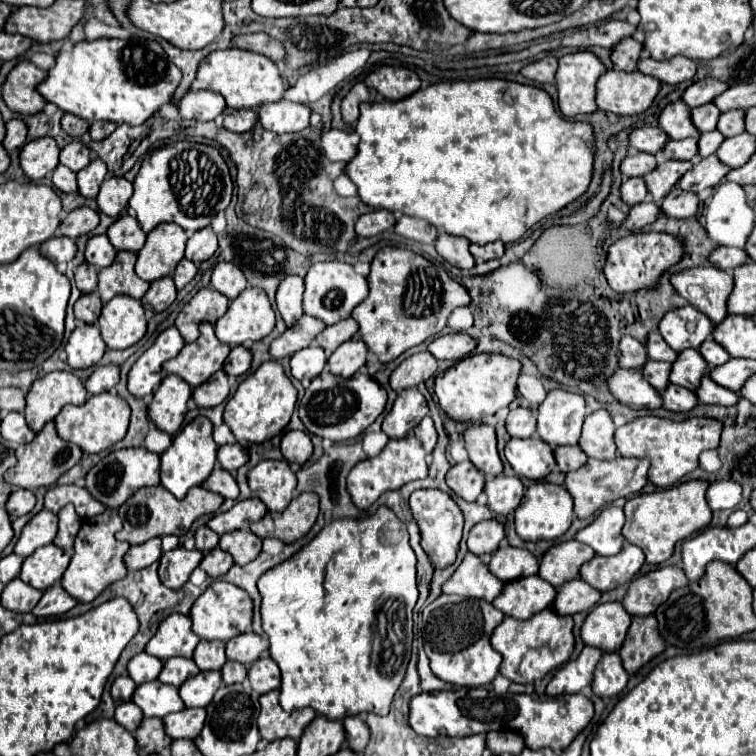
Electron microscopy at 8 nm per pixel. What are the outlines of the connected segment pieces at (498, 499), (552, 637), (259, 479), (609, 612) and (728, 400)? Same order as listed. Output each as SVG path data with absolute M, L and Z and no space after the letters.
M497 475L491 479L487 477L485 495L489 499L487 505L491 511L495 511L497 515L507 515L507 513L513 513L521 503L525 495L525 487L519 477Z
M545 609L533 615L527 621L517 621L513 617L505 617L491 635L491 645L495 651L503 655L503 663L499 673L513 683L533 683L543 679L549 671L561 667L569 661L575 637L573 637L573 617L561 617L551 609Z
M261 461L249 471L249 487L269 511L283 511L293 499L297 479L287 461Z
M601 603L585 617L581 637L585 645L597 647L605 653L615 653L623 645L629 625L631 615L621 603Z
M703 377L699 387L695 389L695 395L699 399L699 403L715 403L715 405L723 405L723 407L729 407L729 405L735 405L737 403L737 393L717 385L715 381L711 381L709 377Z

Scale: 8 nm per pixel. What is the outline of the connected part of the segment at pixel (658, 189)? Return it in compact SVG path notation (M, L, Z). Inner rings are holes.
M665 161L665 163L659 163L651 173L647 173L643 177L645 179L645 185L647 185L647 191L651 193L651 199L655 203L661 203L661 197L665 197L665 193L669 193L669 189L691 167L693 167L691 161Z

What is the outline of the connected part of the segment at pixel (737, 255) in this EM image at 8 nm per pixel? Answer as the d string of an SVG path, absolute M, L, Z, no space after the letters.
M715 247L709 257L707 257L707 263L717 267L717 269L723 269L723 271L731 271L735 269L739 263L745 263L747 255L743 249L739 247Z

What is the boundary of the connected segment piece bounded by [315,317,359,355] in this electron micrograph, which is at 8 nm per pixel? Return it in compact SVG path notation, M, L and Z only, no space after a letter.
M347 317L345 321L339 321L339 323L335 323L335 325L329 325L329 327L325 329L325 333L321 333L321 337L315 339L315 343L317 343L319 347L323 347L323 351L325 351L327 355L331 355L341 343L349 341L349 339L357 333L357 329L359 329L357 321L351 319L351 317Z

